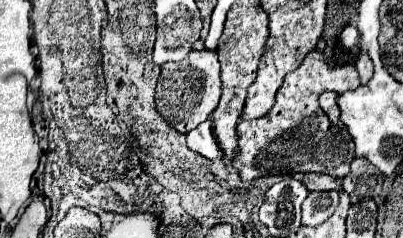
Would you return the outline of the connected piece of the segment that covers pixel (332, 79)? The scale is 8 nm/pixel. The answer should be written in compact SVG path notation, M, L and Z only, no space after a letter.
M310 51L298 69L290 71L284 77L282 87L276 93L276 103L260 119L240 119L238 123L238 151L234 155L232 167L238 171L242 181L254 181L258 177L266 175L296 175L296 173L328 173L330 177L342 179L350 173L350 163L354 161L354 141L346 133L346 129L336 129L326 117L326 113L318 105L318 97L324 91L350 91L360 87L358 71L354 65L342 65L342 67L328 67L324 61L324 55L320 51Z

